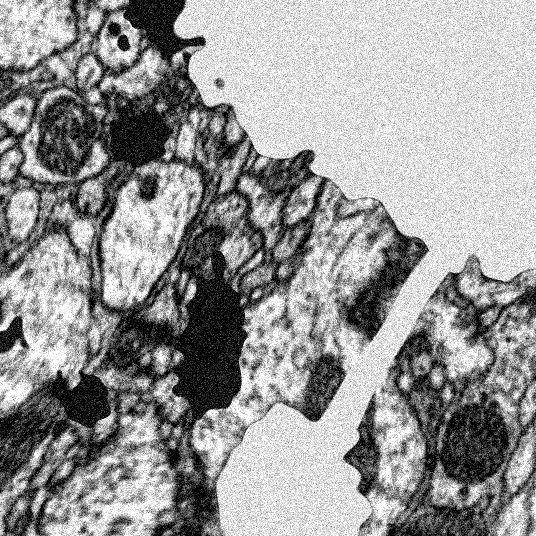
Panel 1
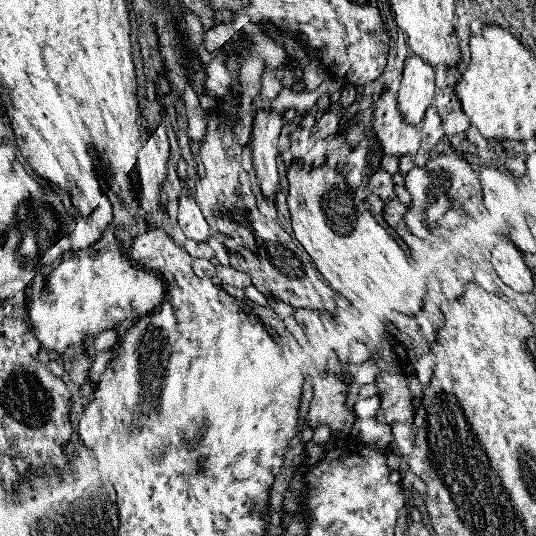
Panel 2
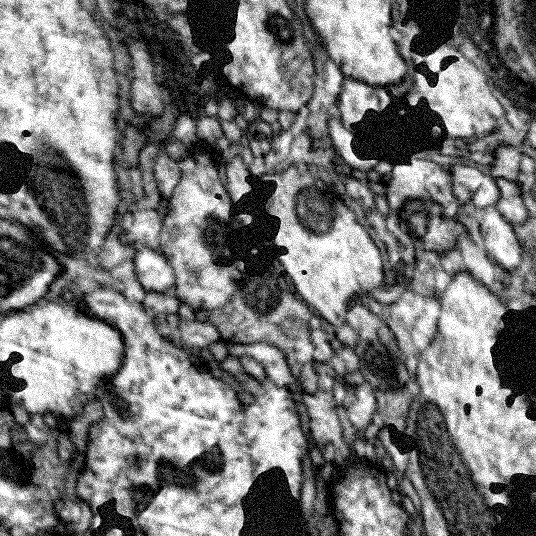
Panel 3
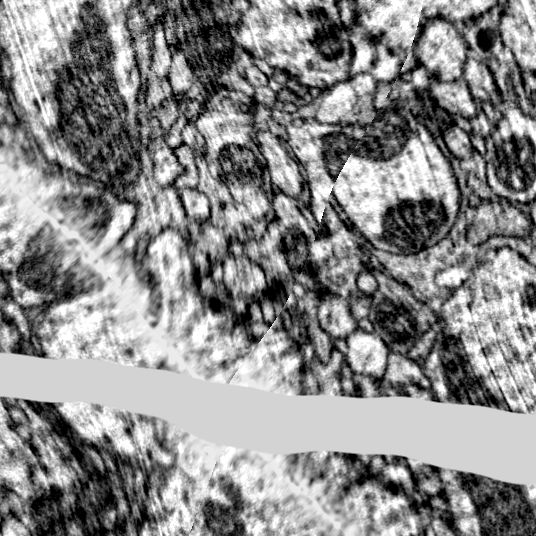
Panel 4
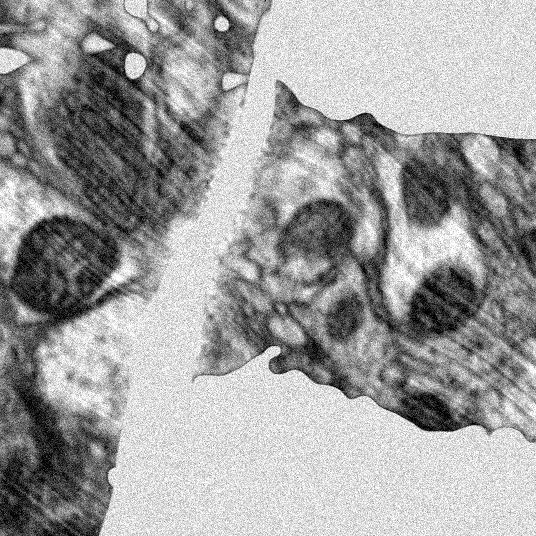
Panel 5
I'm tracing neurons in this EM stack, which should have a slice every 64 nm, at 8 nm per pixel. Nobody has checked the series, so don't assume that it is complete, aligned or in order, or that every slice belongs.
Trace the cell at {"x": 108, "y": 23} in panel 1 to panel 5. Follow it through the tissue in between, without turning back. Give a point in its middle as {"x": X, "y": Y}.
{"x": 480, "y": 152}

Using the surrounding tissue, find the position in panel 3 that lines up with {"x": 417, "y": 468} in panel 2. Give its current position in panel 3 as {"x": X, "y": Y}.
{"x": 412, "y": 487}

